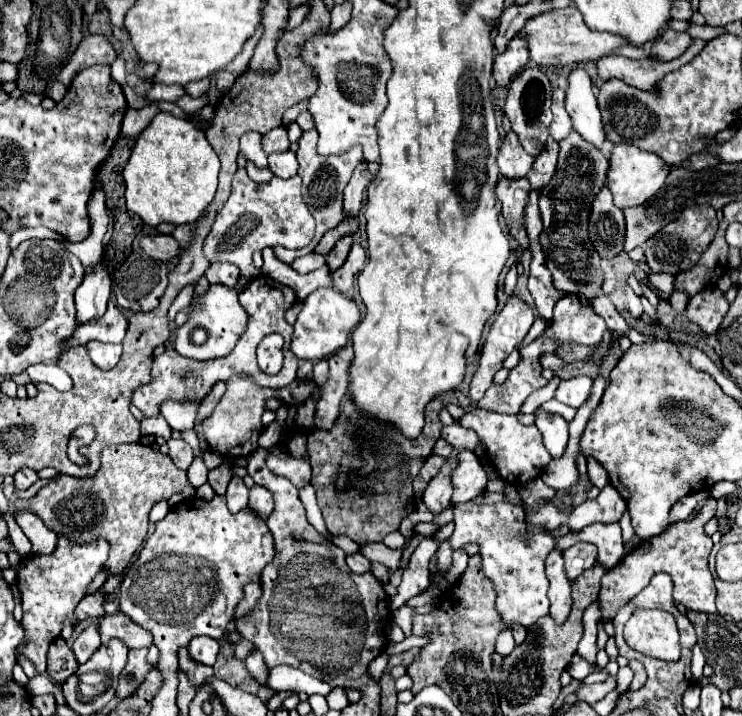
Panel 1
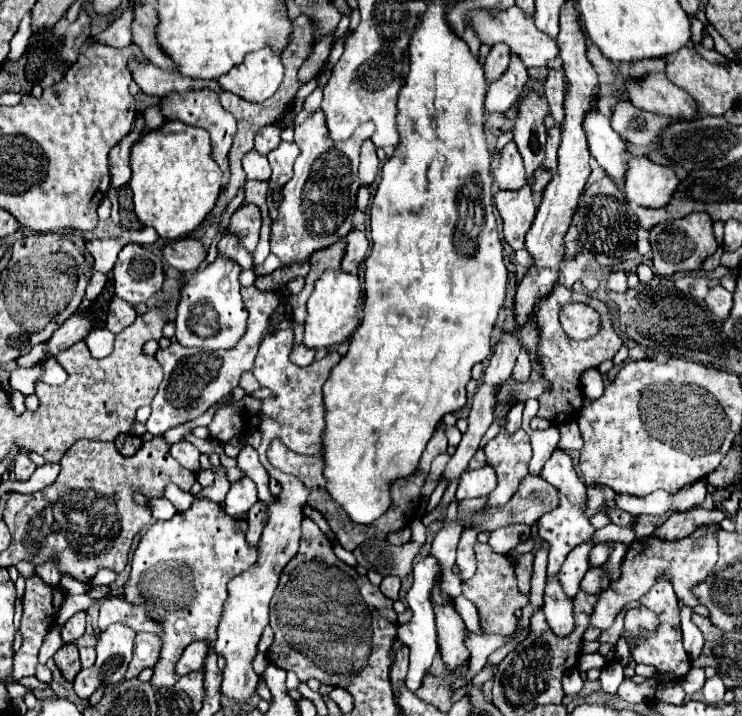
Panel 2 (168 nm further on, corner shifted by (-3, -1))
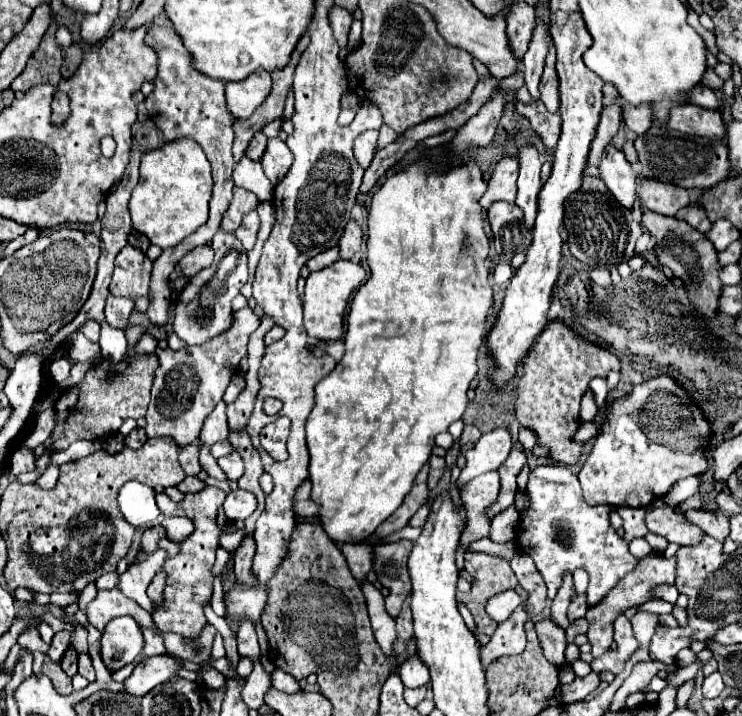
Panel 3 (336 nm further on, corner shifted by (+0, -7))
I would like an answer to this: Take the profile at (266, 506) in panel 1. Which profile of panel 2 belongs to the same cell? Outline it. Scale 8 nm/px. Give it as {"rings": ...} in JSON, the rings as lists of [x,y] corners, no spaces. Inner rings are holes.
{"rings":[[[259,502],[255,504],[249,514],[247,514],[247,522],[249,522],[249,530],[247,530],[247,544],[251,546],[257,546],[259,544],[259,538],[261,538],[261,530],[263,526],[267,524],[267,504]]]}

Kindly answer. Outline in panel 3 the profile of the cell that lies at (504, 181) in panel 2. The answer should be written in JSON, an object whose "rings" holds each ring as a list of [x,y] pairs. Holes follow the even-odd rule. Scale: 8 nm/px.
{"rings":[[[504,156],[496,164],[496,168],[488,180],[488,190],[480,198],[482,208],[488,210],[498,200],[514,202],[516,200],[516,178],[518,178],[518,158]]]}

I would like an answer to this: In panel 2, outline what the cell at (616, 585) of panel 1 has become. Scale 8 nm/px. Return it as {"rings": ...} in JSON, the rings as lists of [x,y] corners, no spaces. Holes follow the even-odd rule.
{"rings":[[[701,526],[699,530],[693,532],[693,536],[687,536],[683,540],[677,542],[669,542],[669,540],[661,540],[657,536],[649,536],[649,538],[639,538],[635,540],[629,550],[627,556],[623,560],[623,576],[619,582],[611,582],[607,590],[603,590],[597,598],[597,604],[593,608],[593,616],[591,616],[591,624],[599,630],[607,630],[617,614],[621,612],[623,606],[627,606],[627,602],[639,600],[641,596],[645,596],[655,580],[659,576],[667,576],[673,584],[673,590],[677,594],[677,598],[687,604],[689,608],[699,606],[697,598],[691,594],[691,586],[703,582],[711,570],[715,568],[717,562],[717,540],[715,540],[715,526]]]}

